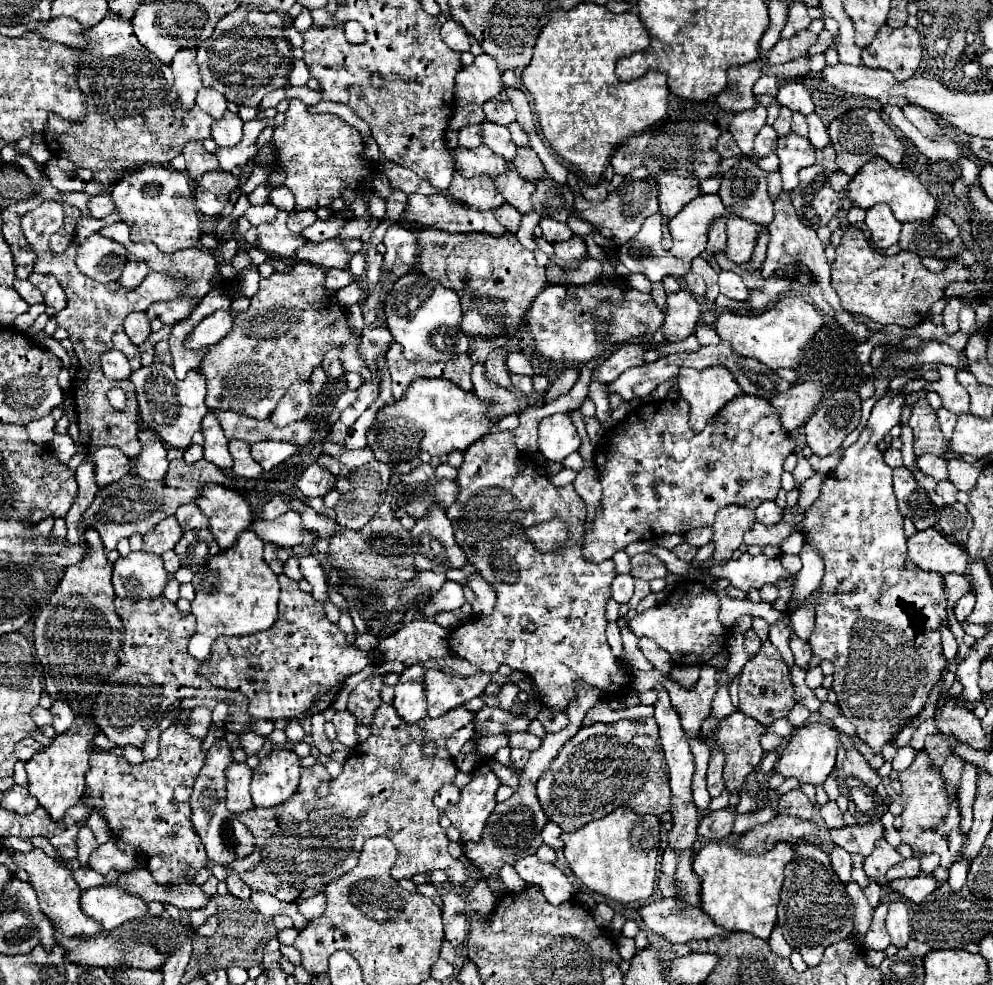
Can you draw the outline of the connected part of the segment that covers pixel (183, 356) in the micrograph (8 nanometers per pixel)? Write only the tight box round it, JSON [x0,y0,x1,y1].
[168,321,206,379]

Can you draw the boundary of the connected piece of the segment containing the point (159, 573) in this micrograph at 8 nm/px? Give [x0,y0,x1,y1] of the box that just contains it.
[112,553,168,599]

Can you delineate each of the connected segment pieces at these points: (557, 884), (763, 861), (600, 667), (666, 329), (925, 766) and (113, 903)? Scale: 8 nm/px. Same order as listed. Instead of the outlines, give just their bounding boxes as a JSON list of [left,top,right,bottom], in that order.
[[514,855,574,905],[694,843,794,939],[446,431,630,713],[662,291,700,341],[900,751,966,869],[80,885,148,931]]

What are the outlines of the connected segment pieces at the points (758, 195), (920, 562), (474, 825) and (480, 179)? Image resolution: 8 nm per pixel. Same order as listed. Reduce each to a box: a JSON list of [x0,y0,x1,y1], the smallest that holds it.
[[718,157,774,225],[908,529,968,575],[446,761,500,841],[446,173,504,211]]

